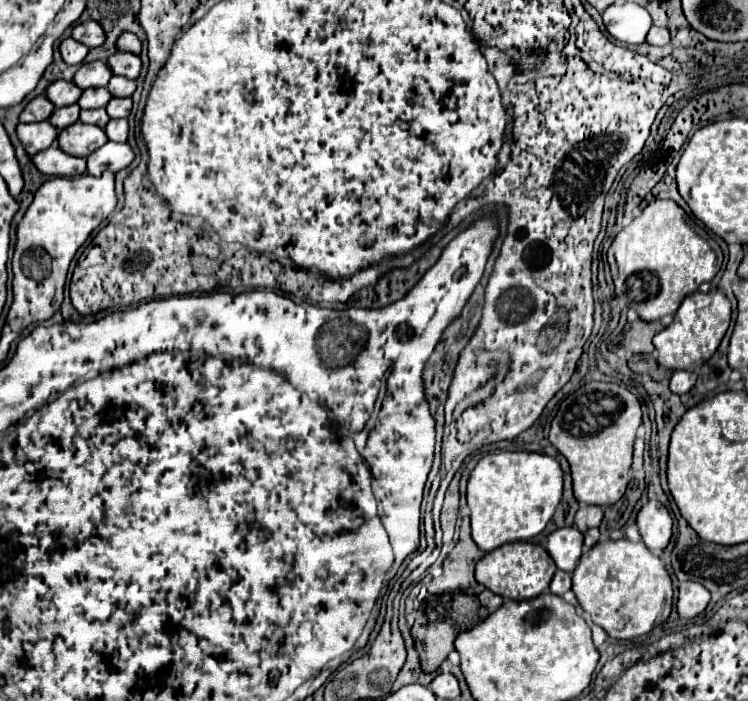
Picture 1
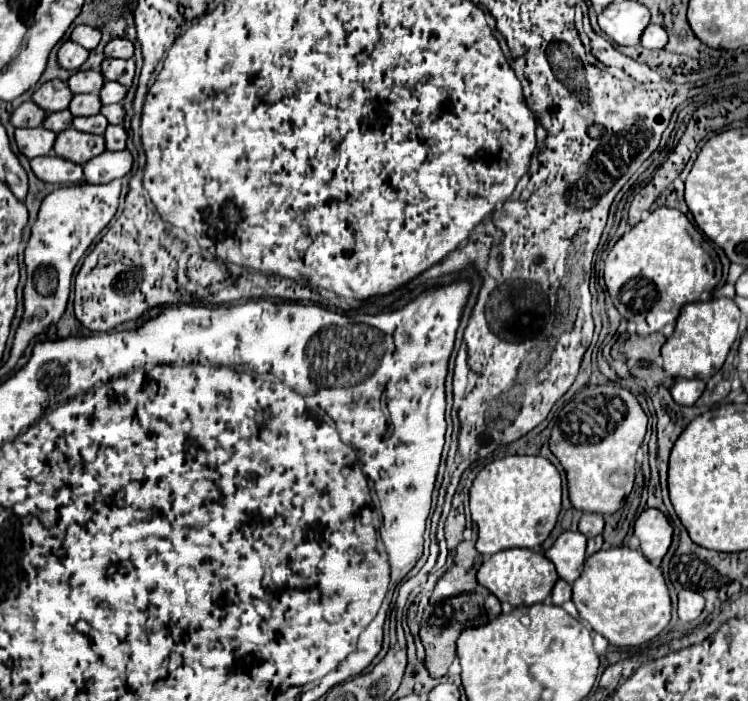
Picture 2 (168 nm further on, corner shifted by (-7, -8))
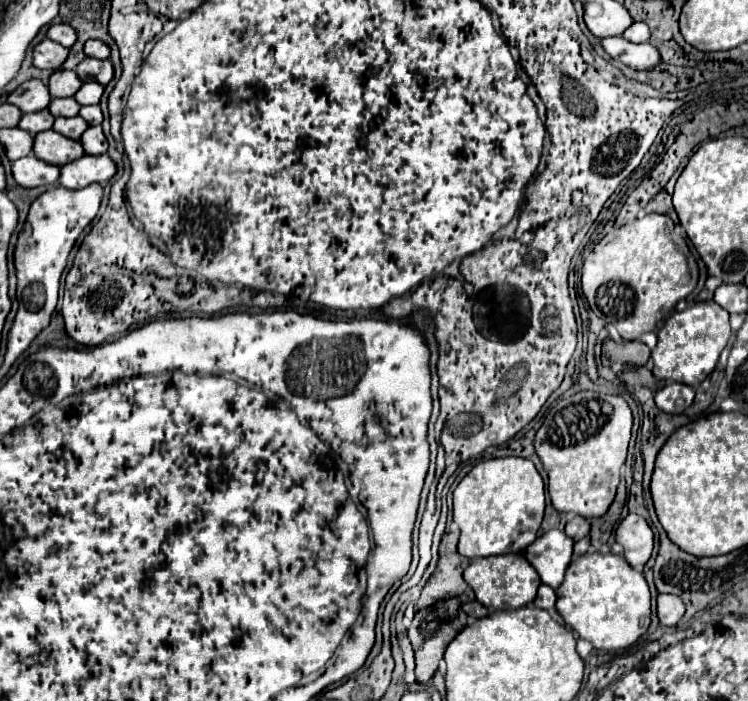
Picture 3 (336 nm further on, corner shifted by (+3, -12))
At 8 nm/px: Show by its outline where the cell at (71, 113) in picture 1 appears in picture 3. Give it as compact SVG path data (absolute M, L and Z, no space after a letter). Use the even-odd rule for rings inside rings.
M40 110L40 112L32 112L32 114L22 114L18 128L26 130L30 134L38 134L38 132L50 130L52 124L54 124L54 116L48 110Z

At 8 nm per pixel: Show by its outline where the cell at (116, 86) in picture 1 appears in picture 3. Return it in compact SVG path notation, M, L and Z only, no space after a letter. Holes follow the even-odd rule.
M86 82L80 86L80 90L74 94L74 100L78 104L98 104L100 96L102 96L104 86L102 84L94 84L94 82Z

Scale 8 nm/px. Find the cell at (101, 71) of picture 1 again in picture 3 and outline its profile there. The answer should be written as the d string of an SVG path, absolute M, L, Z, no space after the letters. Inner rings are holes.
M64 68L54 70L52 76L50 76L50 82L48 82L48 90L50 90L52 98L74 96L80 86L82 86L82 82L76 76L76 72L74 70L64 70Z

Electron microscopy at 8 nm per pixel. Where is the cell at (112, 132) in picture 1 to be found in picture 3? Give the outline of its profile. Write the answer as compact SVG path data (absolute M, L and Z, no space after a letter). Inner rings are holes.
M102 126L88 128L82 134L80 142L82 142L82 148L84 148L86 154L104 154L106 148L108 148L108 142L106 142L106 138L102 134Z

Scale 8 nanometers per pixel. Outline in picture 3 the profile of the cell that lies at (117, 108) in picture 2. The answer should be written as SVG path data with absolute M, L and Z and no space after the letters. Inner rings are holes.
M82 106L80 108L80 116L90 124L90 126L98 126L102 122L102 110L100 106Z

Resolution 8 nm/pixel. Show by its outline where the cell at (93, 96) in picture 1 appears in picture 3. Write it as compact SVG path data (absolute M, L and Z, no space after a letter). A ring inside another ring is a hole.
M52 98L48 106L52 116L76 116L80 110L80 104L74 98Z

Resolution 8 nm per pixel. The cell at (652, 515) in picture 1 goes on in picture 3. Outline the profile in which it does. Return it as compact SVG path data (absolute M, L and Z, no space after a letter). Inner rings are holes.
M628 514L616 528L616 542L624 548L626 562L642 572L654 548L654 534L646 520L638 514Z

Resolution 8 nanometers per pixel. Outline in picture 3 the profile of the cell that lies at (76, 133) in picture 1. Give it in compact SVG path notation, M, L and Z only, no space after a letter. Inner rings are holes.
M54 130L38 132L34 136L32 152L36 158L42 158L44 162L54 166L64 166L72 160L78 160L84 154L82 144L78 140L70 140Z

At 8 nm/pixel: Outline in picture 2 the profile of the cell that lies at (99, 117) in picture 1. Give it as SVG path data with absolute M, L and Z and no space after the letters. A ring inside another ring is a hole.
M102 114L98 116L88 116L88 118L74 118L72 126L80 132L90 132L90 134L102 134L104 128L108 126L108 120L104 120Z

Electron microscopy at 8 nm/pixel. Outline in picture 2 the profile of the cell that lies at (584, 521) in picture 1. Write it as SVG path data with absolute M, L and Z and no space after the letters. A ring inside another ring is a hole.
M584 514L580 518L580 532L586 538L594 538L602 534L602 530L604 530L604 518L600 514Z

